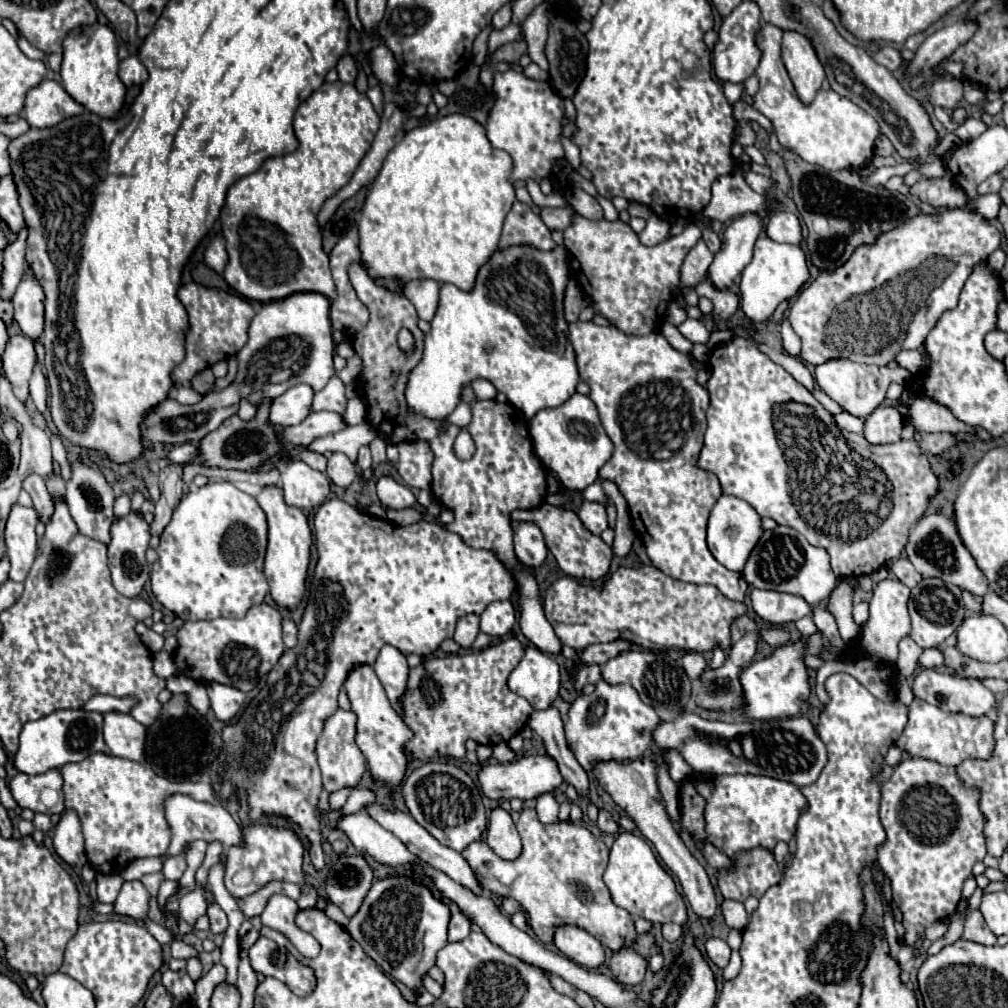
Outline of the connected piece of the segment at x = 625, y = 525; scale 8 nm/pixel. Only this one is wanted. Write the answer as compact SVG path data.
M604 481L602 483L606 495L614 501L616 509L618 509L618 521L616 521L616 537L614 537L614 553L618 557L624 557L630 553L632 549L632 541L634 541L634 531L632 531L632 525L630 525L630 517L628 517L628 505L626 505L626 499L620 495L618 487L610 481Z

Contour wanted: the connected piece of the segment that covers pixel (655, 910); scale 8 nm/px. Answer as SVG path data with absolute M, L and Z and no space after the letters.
M628 831L618 833L610 849L610 863L604 873L604 883L610 889L612 901L618 907L626 909L632 917L642 917L652 923L678 923L678 925L684 925L688 919L684 899L676 893L674 879L658 863L656 855L652 853L652 847L644 837L638 837Z

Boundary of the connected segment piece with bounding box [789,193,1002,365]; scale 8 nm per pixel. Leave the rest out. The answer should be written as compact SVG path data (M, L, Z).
M998 193L982 195L970 201L970 209L948 209L942 213L920 213L898 229L892 229L872 245L862 245L836 271L822 271L816 281L802 290L790 306L789 320L802 339L800 359L820 365L828 359L852 359L856 363L888 365L902 349L920 349L940 315L954 309L958 295L976 263L986 259L1000 247L1002 235L992 225L1002 199Z

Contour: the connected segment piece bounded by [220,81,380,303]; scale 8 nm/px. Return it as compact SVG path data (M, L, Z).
M342 81L324 83L300 103L294 115L300 147L288 155L266 159L256 173L238 179L226 193L220 221L228 249L224 279L232 289L260 303L302 291L336 299L316 215L324 201L352 179L378 127L380 117L370 99Z

